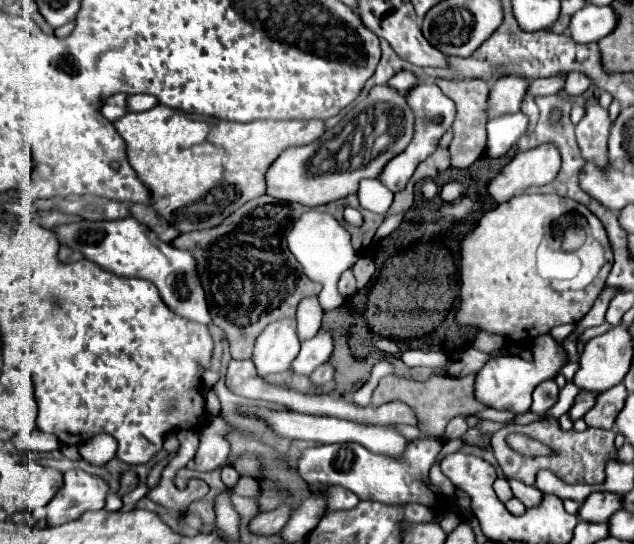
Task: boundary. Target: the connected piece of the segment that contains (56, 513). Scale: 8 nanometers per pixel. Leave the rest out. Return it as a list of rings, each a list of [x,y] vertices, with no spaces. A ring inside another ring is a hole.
[[[67,470],[57,496],[45,506],[47,526],[59,526],[79,518],[87,510],[103,508],[105,494],[107,484],[99,476],[91,476],[83,470]]]

